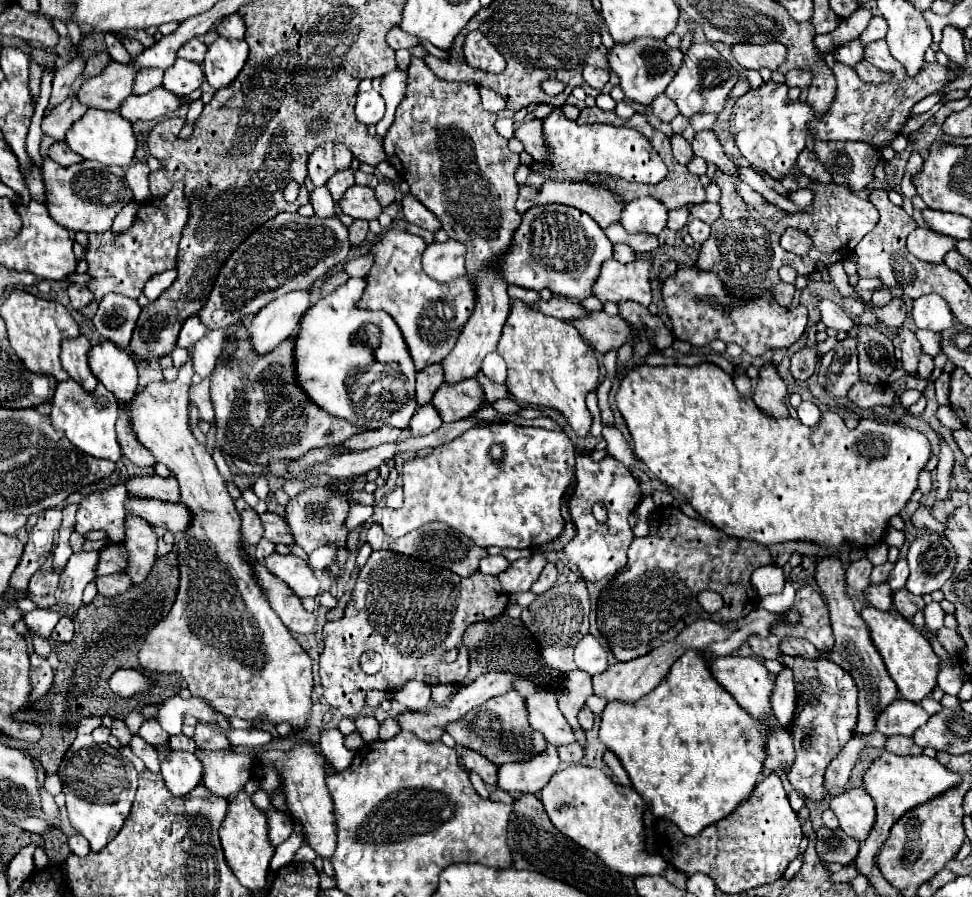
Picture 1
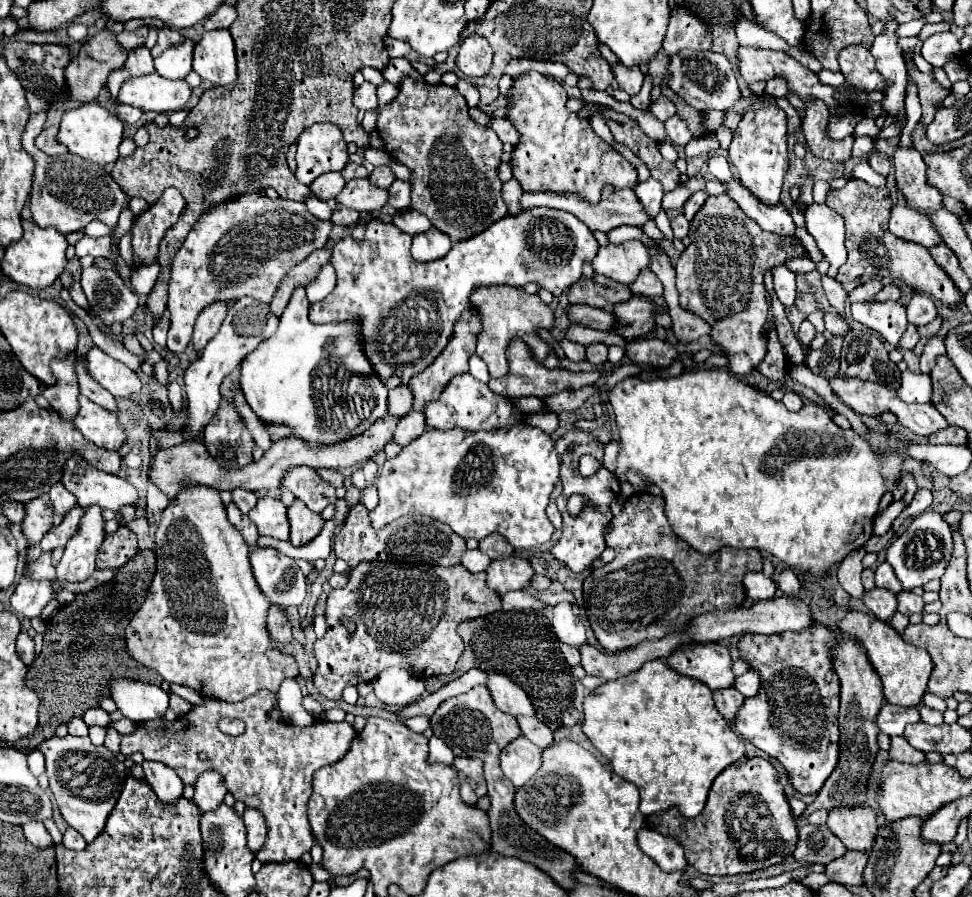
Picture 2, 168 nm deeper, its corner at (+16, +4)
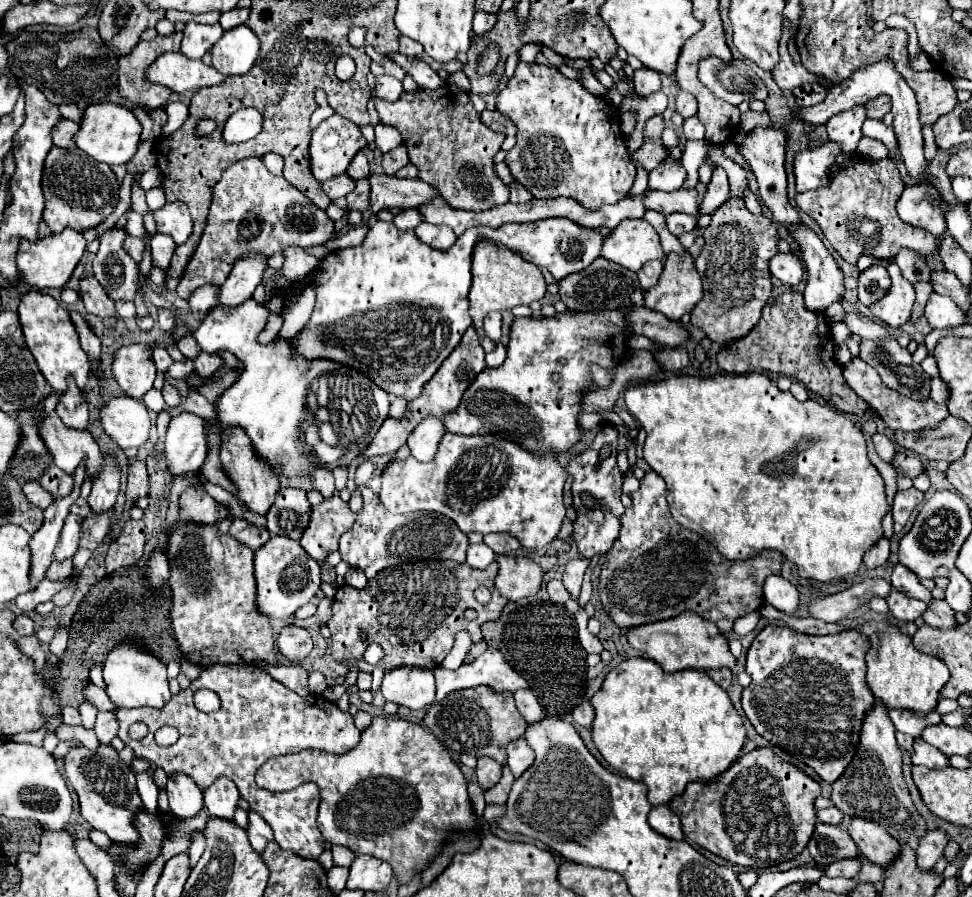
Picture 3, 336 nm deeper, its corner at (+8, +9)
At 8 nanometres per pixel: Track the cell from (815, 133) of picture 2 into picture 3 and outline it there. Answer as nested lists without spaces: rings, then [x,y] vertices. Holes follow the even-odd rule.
[[[862,136],[862,138],[860,138],[860,144],[858,144],[858,148],[856,148],[856,154],[862,156],[862,158],[876,158],[876,160],[880,160],[880,158],[884,158],[888,152],[886,152],[884,144],[880,144],[878,140],[872,140],[872,138]]]

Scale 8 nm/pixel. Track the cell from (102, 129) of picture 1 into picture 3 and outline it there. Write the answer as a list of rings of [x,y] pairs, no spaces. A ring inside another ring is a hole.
[[[98,102],[98,104],[90,104],[84,110],[80,130],[76,132],[74,142],[80,150],[84,150],[96,162],[118,166],[118,164],[126,164],[136,154],[140,132],[142,132],[142,126],[138,124],[132,110],[112,104],[112,102]]]

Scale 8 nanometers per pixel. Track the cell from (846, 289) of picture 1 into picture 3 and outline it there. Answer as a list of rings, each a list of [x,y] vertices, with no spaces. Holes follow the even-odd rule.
[[[904,248],[904,250],[898,252],[898,256],[894,258],[894,262],[902,268],[902,276],[904,276],[910,284],[928,282],[928,280],[930,280],[930,272],[928,272],[926,260],[920,258],[916,252]]]

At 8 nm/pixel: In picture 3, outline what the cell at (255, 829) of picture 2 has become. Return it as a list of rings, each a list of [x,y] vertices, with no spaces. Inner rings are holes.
[[[250,812],[250,822],[248,822],[246,832],[248,832],[250,844],[252,844],[252,848],[254,848],[256,852],[262,852],[262,850],[266,848],[266,844],[268,844],[270,840],[274,840],[270,824],[266,824],[266,822],[260,818],[258,812]]]

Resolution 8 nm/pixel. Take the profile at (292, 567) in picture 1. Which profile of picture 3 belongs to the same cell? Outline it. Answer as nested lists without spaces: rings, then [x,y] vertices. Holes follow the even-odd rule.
[[[274,536],[262,548],[258,548],[254,552],[254,566],[258,586],[258,612],[264,616],[286,618],[294,614],[302,604],[314,598],[322,584],[318,562],[304,552],[300,542],[290,540],[286,536]]]

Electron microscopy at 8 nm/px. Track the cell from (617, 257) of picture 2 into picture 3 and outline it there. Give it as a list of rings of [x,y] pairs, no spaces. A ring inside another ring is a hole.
[[[622,220],[614,232],[604,238],[602,256],[628,270],[640,270],[648,260],[662,260],[664,252],[658,234],[646,220]]]

